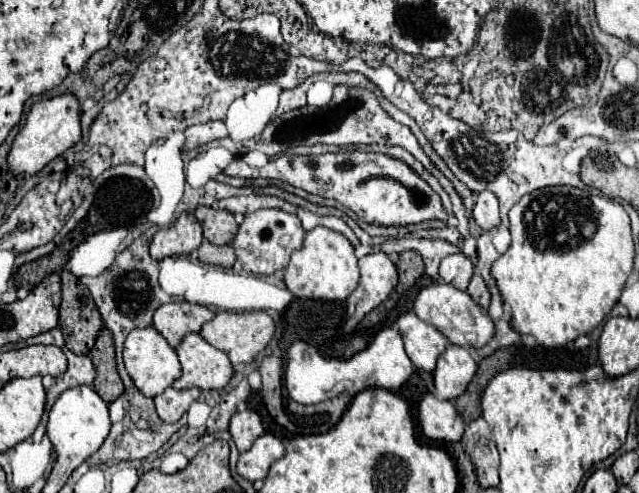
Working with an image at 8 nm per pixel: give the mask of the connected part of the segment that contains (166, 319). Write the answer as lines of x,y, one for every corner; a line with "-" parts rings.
169,302
163,304
153,318
153,326
165,336
165,340
177,348
185,334
199,332
201,326
215,318
215,312
207,306
191,302

